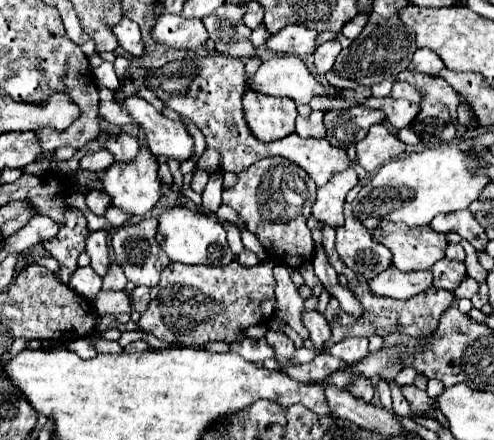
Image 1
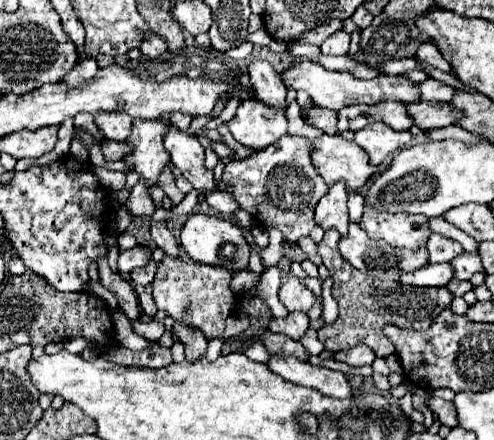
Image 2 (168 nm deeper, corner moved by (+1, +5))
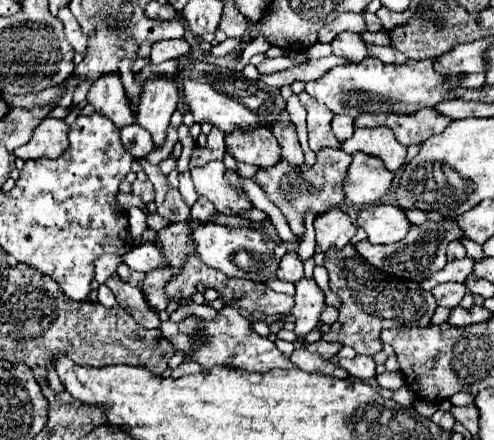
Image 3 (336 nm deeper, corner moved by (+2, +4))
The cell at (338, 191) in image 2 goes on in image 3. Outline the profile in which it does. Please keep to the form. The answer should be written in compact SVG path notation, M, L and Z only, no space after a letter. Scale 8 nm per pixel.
M340 208L316 216L314 230L316 230L316 242L320 244L322 250L328 250L330 246L344 248L356 234L356 226L352 224L350 216Z

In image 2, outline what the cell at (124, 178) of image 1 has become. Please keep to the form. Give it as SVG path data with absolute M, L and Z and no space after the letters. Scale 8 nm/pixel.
M133 119L133 131L127 139L133 153L127 155L125 161L147 181L147 187L157 183L159 173L169 161L169 153L163 147L165 133L167 125L163 119Z

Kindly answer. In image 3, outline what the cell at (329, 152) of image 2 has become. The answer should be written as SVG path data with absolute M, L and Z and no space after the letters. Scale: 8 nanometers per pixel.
M352 154L352 164L346 174L346 182L342 182L342 190L346 194L346 200L352 204L358 204L358 206L376 204L384 196L384 192L390 188L392 178L394 174L382 166L380 158L374 158L368 154Z

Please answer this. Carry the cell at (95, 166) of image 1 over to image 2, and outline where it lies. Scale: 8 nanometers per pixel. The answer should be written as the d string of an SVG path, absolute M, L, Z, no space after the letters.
M111 139L103 141L101 149L103 149L103 155L105 155L107 161L119 161L119 159L123 159L125 155L129 155L133 151L133 147L129 143L125 143L125 141L111 141Z

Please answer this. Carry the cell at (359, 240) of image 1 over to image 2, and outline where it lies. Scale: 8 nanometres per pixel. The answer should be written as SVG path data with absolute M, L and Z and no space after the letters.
M355 223L349 225L349 235L339 241L339 251L355 269L359 269L361 273L367 273L369 277L383 279L383 281L385 279L397 281L401 275L417 271L417 269L421 269L429 263L427 247L421 247L421 249L415 249L415 251L413 249L391 249L391 245L387 245L385 241L369 239L367 233L363 233L363 229Z

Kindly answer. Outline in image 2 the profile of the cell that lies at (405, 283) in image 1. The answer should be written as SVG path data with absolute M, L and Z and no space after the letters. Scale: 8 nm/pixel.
M449 263L439 265L427 265L423 269L417 269L415 273L405 273L401 277L401 283L415 285L415 287L445 287L455 277L455 269Z

